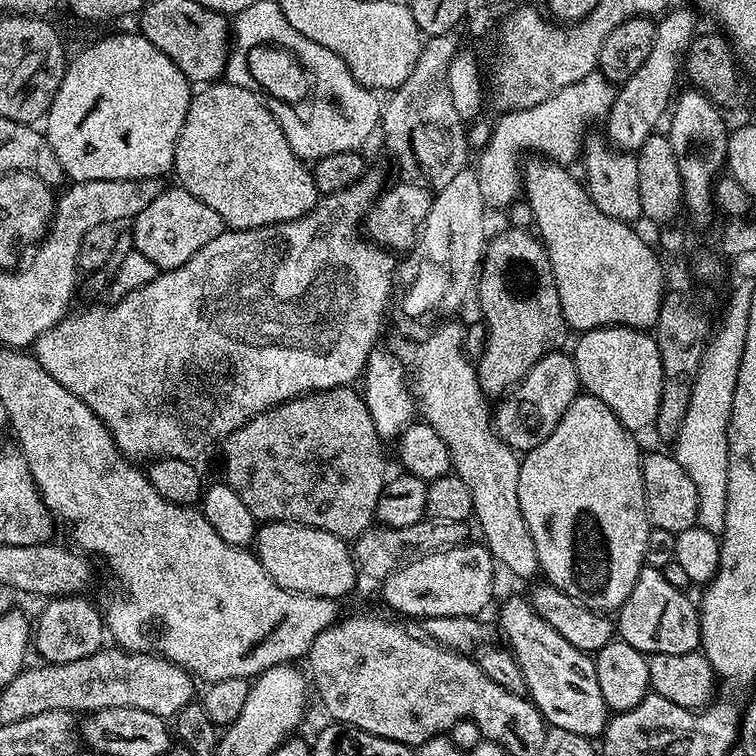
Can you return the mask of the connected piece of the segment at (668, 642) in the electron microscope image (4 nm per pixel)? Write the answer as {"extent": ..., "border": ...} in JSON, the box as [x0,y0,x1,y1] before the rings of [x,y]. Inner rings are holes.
{"extent":[614,567,700,656],"border":[[[644,567],[630,590],[630,598],[615,613],[614,628],[619,639],[648,656],[690,654],[700,648],[700,613],[689,593],[666,582],[659,568]]]}

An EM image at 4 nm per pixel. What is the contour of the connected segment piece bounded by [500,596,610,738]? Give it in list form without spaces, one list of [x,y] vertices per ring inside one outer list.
[[[512,596],[500,608],[500,628],[516,665],[526,678],[526,692],[551,727],[570,730],[589,738],[600,738],[608,726],[610,709],[598,686],[595,659],[578,650],[532,608],[527,599]]]

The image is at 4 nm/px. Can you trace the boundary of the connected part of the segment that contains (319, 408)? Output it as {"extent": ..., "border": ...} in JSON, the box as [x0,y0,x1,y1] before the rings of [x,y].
{"extent":[223,386,386,542],"border":[[[352,386],[331,388],[275,404],[223,440],[223,479],[242,498],[257,522],[285,520],[287,524],[305,524],[349,542],[373,527],[378,498],[386,483],[385,441],[374,426],[363,395],[354,389]]]}

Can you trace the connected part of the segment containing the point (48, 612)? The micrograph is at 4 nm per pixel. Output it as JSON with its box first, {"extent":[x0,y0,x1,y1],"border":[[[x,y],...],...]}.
{"extent":[34,595,106,664],"border":[[[85,595],[53,596],[48,604],[40,612],[40,617],[34,620],[34,652],[45,664],[65,664],[66,662],[78,662],[78,658],[86,658],[90,654],[99,652],[106,644],[106,625],[101,609],[90,604]]]}

